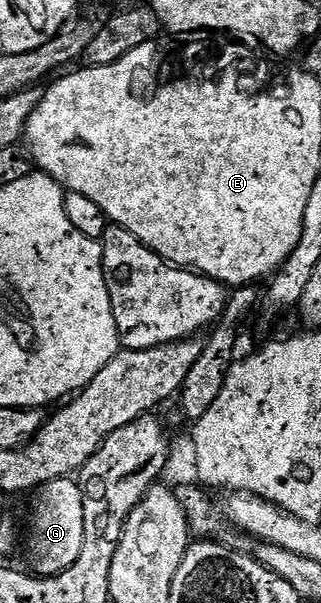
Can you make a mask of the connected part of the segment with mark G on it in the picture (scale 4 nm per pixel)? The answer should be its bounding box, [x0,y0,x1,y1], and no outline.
[27,477,85,577]

